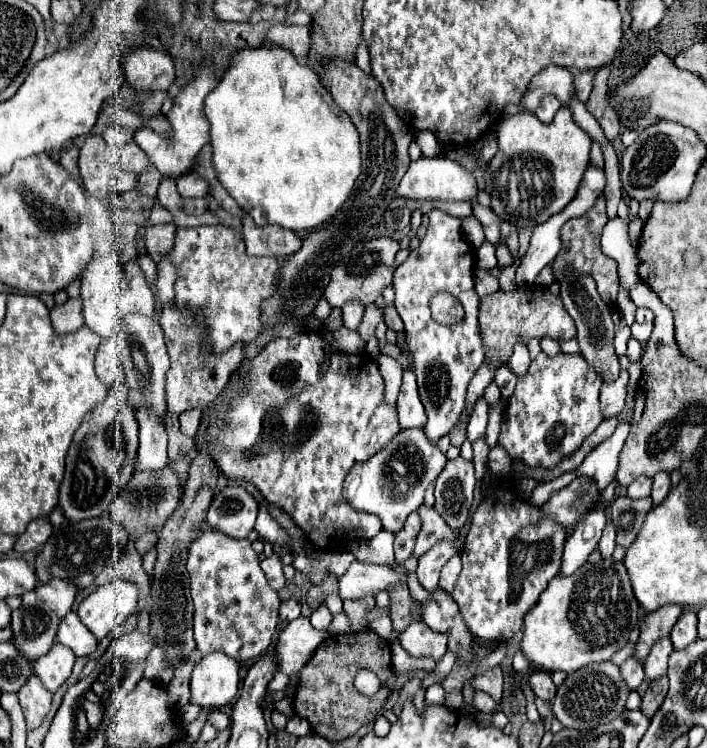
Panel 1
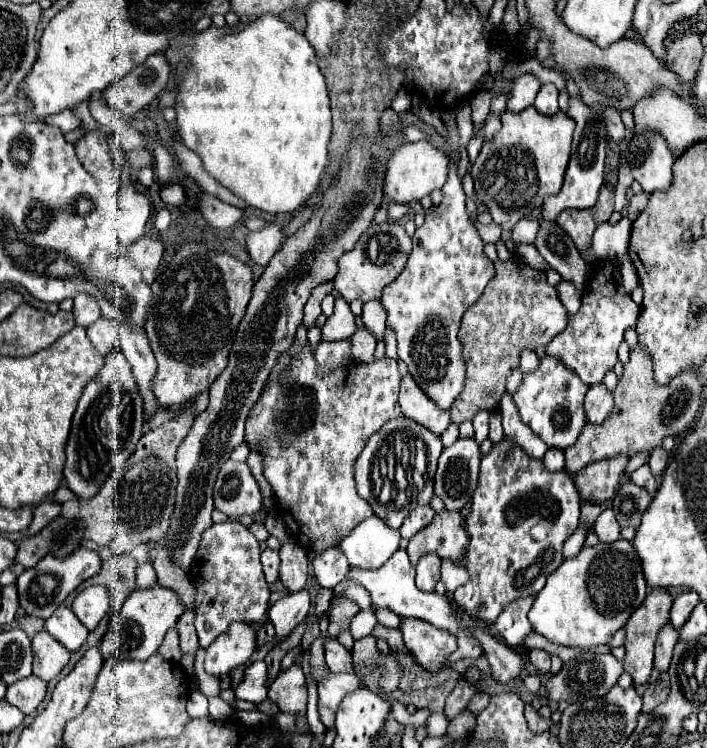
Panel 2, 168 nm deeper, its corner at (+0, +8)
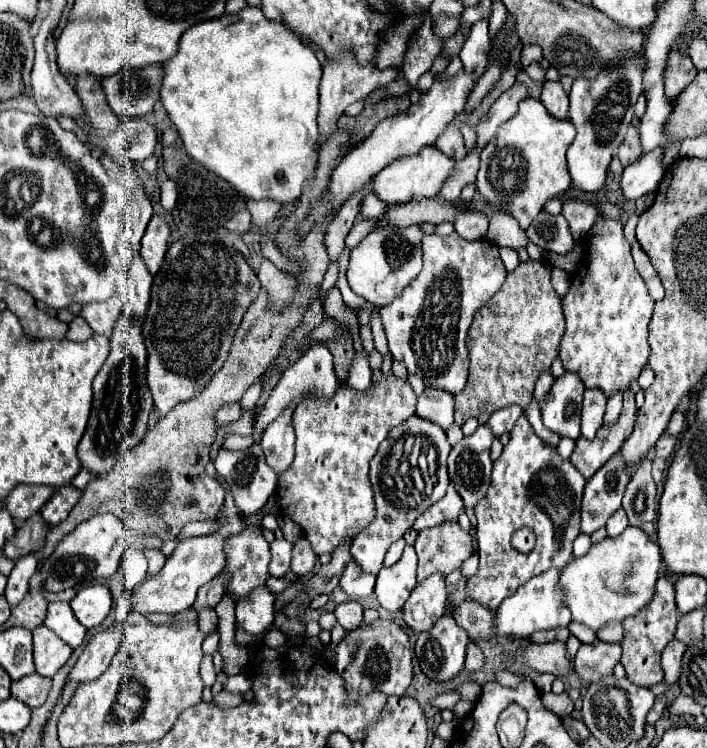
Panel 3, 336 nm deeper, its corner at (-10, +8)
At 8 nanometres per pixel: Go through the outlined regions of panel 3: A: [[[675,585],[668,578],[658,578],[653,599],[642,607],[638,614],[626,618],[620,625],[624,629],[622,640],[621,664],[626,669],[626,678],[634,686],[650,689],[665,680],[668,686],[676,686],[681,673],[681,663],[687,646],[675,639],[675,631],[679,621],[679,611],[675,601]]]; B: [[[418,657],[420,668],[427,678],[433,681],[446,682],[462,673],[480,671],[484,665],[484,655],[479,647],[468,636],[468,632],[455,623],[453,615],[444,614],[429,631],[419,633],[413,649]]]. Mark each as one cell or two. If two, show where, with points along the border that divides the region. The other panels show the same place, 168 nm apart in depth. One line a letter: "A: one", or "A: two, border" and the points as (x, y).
A: two, border (674, 638), (665, 645), (660, 655), (660, 665), (664, 679)
B: two, border (472, 641), (466, 647), (464, 665), (462, 667), (464, 672)

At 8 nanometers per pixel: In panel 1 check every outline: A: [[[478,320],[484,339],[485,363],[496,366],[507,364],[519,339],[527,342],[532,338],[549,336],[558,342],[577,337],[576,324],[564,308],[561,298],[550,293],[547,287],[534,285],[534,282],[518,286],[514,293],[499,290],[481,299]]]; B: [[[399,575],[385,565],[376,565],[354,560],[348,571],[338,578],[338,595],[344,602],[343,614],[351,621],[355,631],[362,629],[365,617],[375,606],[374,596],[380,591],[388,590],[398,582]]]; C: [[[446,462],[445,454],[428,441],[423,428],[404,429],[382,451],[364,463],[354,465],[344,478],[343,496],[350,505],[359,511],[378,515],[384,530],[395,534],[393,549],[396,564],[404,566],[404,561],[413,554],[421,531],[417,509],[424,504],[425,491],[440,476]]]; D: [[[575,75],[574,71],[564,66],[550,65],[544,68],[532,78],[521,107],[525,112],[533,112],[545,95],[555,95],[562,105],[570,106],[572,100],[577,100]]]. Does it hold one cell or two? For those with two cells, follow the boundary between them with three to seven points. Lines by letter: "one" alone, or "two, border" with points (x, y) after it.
A: one
B: two, border (373, 596), (364, 595), (360, 598), (343, 600)
C: two, border (416, 512), (412, 512), (405, 519), (395, 534)
D: one

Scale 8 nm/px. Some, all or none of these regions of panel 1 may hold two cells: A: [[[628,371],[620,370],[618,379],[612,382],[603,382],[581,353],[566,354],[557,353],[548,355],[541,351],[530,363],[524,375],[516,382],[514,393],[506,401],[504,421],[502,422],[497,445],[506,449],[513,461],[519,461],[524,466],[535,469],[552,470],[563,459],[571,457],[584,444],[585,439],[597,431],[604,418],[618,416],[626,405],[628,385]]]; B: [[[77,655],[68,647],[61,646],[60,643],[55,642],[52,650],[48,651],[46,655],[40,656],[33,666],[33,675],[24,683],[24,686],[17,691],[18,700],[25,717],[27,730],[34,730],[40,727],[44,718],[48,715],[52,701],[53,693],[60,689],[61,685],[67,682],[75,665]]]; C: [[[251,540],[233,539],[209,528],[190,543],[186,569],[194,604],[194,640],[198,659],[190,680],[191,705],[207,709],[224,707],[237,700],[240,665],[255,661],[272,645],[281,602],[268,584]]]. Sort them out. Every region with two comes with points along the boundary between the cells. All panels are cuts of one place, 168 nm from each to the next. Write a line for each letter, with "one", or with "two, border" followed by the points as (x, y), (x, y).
A: two, border (603, 382), (598, 398), (601, 413), (604, 417)
B: two, border (33, 674), (42, 683), (52, 693)
C: two, border (200, 656), (209, 654), (212, 651), (219, 651), (233, 658), (239, 665)

